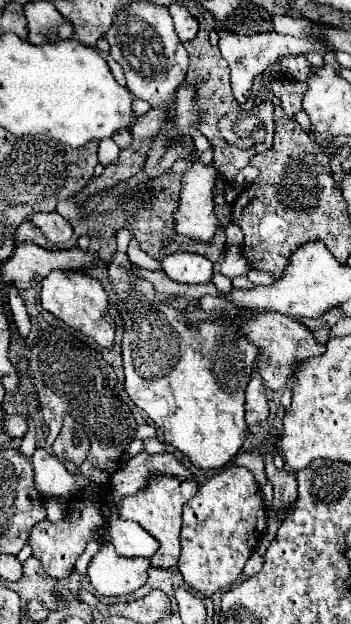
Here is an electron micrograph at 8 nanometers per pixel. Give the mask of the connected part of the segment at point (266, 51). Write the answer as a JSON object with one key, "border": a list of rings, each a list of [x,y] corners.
{"border":[[[219,30],[219,50],[221,56],[227,60],[229,68],[231,68],[231,88],[233,88],[233,98],[243,104],[247,102],[249,94],[251,94],[251,86],[253,86],[253,78],[261,72],[267,70],[269,64],[279,62],[279,58],[283,56],[305,56],[309,52],[319,52],[325,54],[329,52],[317,38],[295,38],[295,36],[283,36],[277,32],[263,32],[263,34],[255,34],[255,36],[237,36],[237,34],[229,34],[229,32],[221,32]]]}

